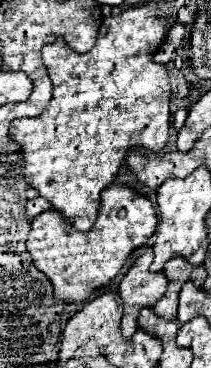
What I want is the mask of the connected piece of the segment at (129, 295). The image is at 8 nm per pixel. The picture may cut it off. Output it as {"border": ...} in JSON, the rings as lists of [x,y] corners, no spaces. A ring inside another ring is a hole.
{"border":[[[143,248],[143,254],[135,260],[129,272],[123,276],[119,286],[119,296],[123,300],[123,336],[129,338],[137,330],[137,316],[143,308],[153,308],[155,302],[165,294],[167,280],[165,276],[153,274],[149,266],[153,264],[153,250]]]}

